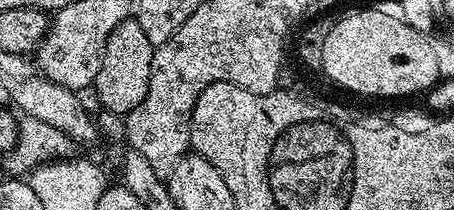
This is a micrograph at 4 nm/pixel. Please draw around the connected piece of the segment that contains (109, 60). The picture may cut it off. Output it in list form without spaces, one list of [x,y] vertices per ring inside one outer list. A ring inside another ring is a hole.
[[[127,19],[119,23],[116,31],[108,35],[108,43],[104,47],[104,59],[100,63],[100,71],[92,86],[92,93],[110,113],[125,115],[132,112],[148,95],[148,83],[152,75],[152,59],[155,46],[148,43],[144,30],[136,19]]]

